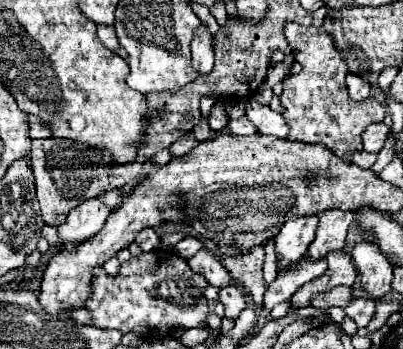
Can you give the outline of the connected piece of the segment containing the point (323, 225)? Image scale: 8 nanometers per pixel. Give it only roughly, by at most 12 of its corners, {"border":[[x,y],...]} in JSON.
{"border":[[324,210],[310,260],[344,248],[354,212]]}

